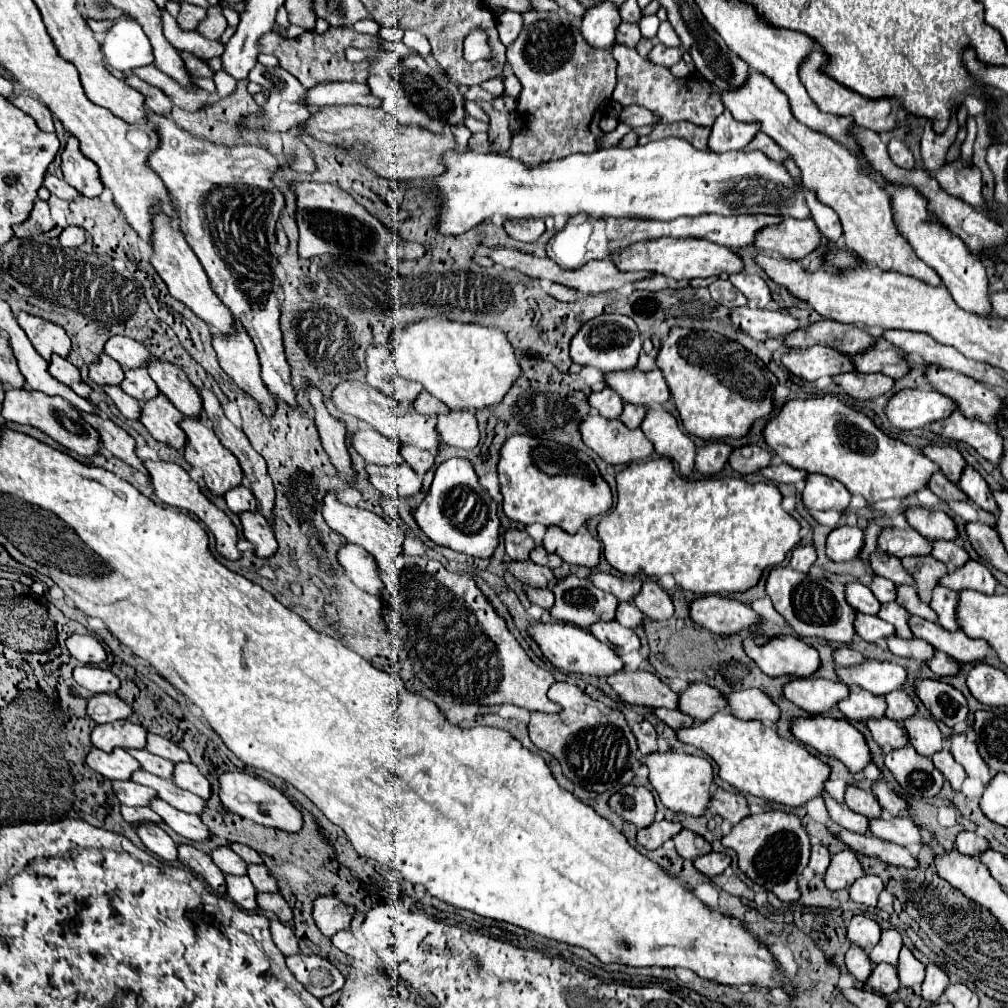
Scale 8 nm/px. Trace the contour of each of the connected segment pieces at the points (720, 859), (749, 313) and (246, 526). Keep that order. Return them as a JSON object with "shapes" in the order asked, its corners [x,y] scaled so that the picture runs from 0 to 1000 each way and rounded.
{"shapes":[[[[705,845],[703,849],[697,849],[697,851],[689,853],[688,857],[689,857],[689,861],[691,861],[695,867],[707,871],[707,869],[715,867],[719,861],[725,859],[725,849],[713,847],[713,845]]],[[[729,306],[725,310],[725,319],[735,325],[739,331],[743,331],[749,337],[763,337],[773,335],[789,329],[795,325],[795,319],[787,315],[783,310],[775,308],[763,308],[763,306]]],[[[245,506],[245,508],[239,508],[237,514],[239,514],[241,530],[247,538],[251,538],[255,552],[267,554],[267,550],[273,550],[275,536],[273,536],[271,524],[263,516],[263,512],[257,510],[257,508],[247,508]]]]}

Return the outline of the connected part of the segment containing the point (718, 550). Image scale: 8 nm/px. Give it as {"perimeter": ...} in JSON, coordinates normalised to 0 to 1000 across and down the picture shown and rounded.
{"perimeter":[[[660,454],[624,460],[610,476],[612,500],[594,516],[592,526],[600,544],[600,556],[610,565],[624,571],[638,569],[654,573],[658,569],[668,569],[676,583],[686,585],[691,591],[739,587],[753,577],[753,571],[761,562],[777,558],[781,548],[785,548],[795,536],[793,518],[775,504],[775,488],[769,480],[743,480],[737,474],[723,472],[695,476],[678,474]]]}

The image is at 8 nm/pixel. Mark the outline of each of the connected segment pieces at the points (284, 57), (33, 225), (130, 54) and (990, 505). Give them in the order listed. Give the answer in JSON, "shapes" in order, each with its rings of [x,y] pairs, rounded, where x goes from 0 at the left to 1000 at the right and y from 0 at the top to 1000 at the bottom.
{"shapes":[[[[328,26],[322,34],[313,34],[313,32],[301,32],[299,36],[291,38],[291,40],[281,40],[277,35],[266,32],[259,37],[257,40],[257,48],[259,53],[271,54],[275,60],[277,60],[277,65],[283,67],[285,71],[289,71],[303,87],[309,87],[316,81],[330,81],[330,79],[346,79],[346,81],[364,81],[364,63],[348,63],[344,62],[344,58],[340,58],[340,50],[344,46],[352,46],[352,48],[360,48],[360,46],[372,46],[372,48],[378,48],[374,44],[376,36],[366,36],[366,34],[356,34],[352,32],[350,28],[346,26]]],[[[35,198],[35,204],[29,210],[29,216],[25,220],[17,222],[13,228],[15,228],[15,234],[25,236],[25,234],[33,234],[39,230],[47,230],[51,226],[55,226],[55,218],[51,214],[49,202],[43,198]]],[[[118,20],[100,44],[106,63],[128,73],[138,65],[152,63],[152,48],[142,28],[134,20]]],[[[959,460],[959,462],[955,464],[955,470],[953,470],[949,482],[951,482],[951,484],[961,492],[961,496],[965,496],[969,502],[973,502],[973,504],[979,506],[979,508],[989,510],[989,502],[987,502],[983,484],[979,482],[979,478],[975,476],[975,472],[973,472],[965,462]]]]}

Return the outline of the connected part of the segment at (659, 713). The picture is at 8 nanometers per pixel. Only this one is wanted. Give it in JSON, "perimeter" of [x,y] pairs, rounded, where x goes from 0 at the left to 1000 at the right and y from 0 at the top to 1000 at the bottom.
{"perimeter":[[[646,702],[646,706],[654,712],[654,714],[658,714],[662,720],[666,720],[668,724],[672,724],[672,722],[678,722],[678,720],[684,720],[688,714],[684,712],[684,710],[680,710],[678,706],[674,706],[674,704],[662,704],[662,702]]]}

